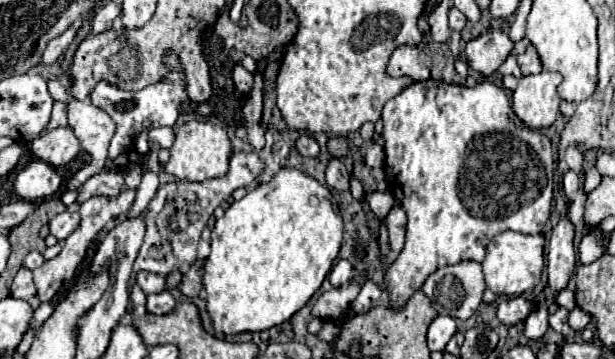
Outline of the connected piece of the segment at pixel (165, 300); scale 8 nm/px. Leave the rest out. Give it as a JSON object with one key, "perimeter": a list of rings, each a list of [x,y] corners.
{"perimeter":[[[157,292],[147,296],[147,310],[151,314],[169,314],[175,308],[175,300],[169,292]]]}

